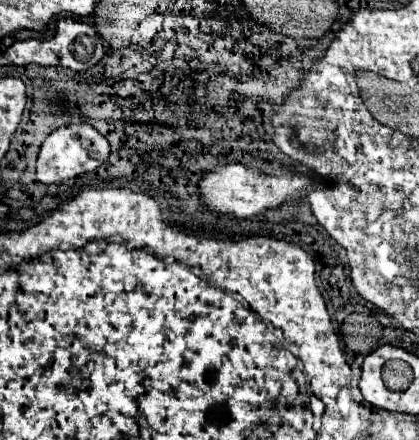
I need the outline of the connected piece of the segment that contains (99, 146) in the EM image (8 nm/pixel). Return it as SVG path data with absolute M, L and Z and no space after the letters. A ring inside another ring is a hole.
M69 124L69 126L57 128L43 142L37 158L37 180L43 184L53 184L53 182L77 178L85 172L95 172L99 164L105 162L107 158L109 158L109 142L103 134L99 134L89 124Z

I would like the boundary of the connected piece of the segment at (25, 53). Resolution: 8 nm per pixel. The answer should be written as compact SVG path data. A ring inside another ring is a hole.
M63 18L57 22L57 32L49 40L23 40L15 42L5 52L5 64L11 66L25 66L25 64L39 64L39 66L63 66L75 72L89 70L105 56L105 46L101 36L95 32L93 26L77 22L73 18Z

